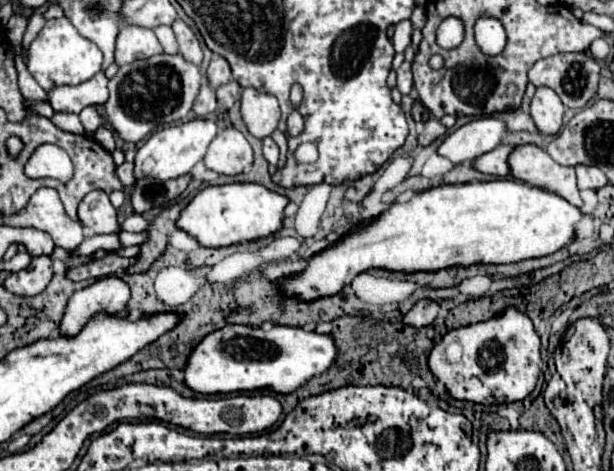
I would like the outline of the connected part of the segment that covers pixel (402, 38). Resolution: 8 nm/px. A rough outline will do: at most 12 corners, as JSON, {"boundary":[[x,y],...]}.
{"boundary":[[403,20],[395,26],[391,40],[395,52],[411,44],[411,20]]}

